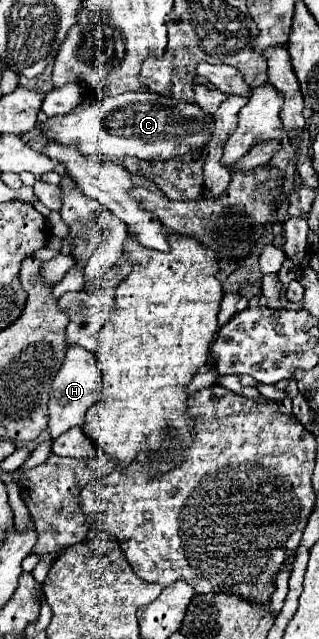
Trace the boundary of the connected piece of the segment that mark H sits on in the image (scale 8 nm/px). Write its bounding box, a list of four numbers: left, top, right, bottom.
[49,345,103,439]

